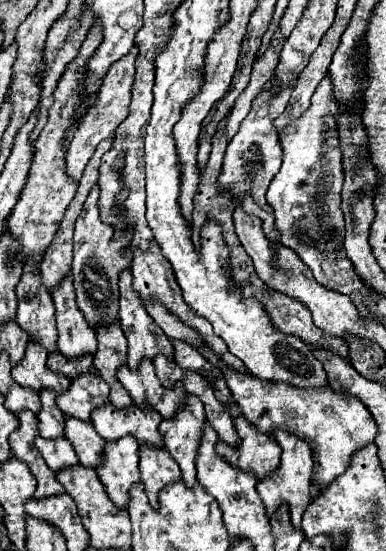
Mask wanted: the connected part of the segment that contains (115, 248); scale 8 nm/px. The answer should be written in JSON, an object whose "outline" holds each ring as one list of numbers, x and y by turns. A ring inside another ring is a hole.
{"outline":[[95,186,89,196,83,212,75,224,75,254,73,254,73,286,77,296,77,306,83,312,87,324,97,330,99,326,111,326,119,320,119,274,131,266,131,252,119,252,127,238,113,240,113,228,99,218,97,210,99,186]]}

